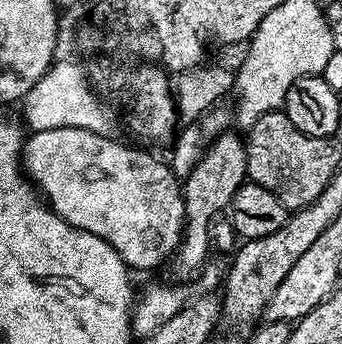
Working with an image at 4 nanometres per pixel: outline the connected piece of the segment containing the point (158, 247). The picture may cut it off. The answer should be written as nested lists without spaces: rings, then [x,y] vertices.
[[[42,129],[41,131],[34,131],[25,138],[22,167],[36,190],[40,192],[44,202],[52,208],[54,213],[58,213],[58,217],[62,217],[62,221],[66,221],[86,233],[94,233],[94,237],[102,237],[102,241],[106,241],[106,245],[113,247],[122,256],[129,268],[136,270],[137,267],[140,271],[148,271],[151,267],[156,267],[159,263],[166,262],[167,259],[169,262],[176,254],[176,248],[179,247],[180,240],[184,238],[184,193],[182,183],[172,171],[171,166],[167,162],[159,163],[148,152],[151,150],[140,145],[127,147],[126,144],[119,143],[118,140],[119,138],[111,135],[90,133],[90,129]]]

